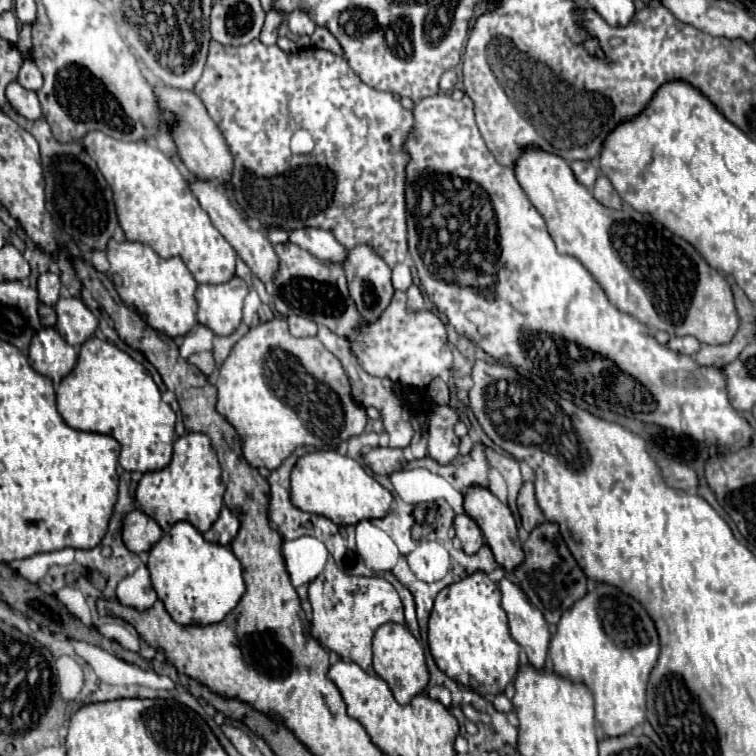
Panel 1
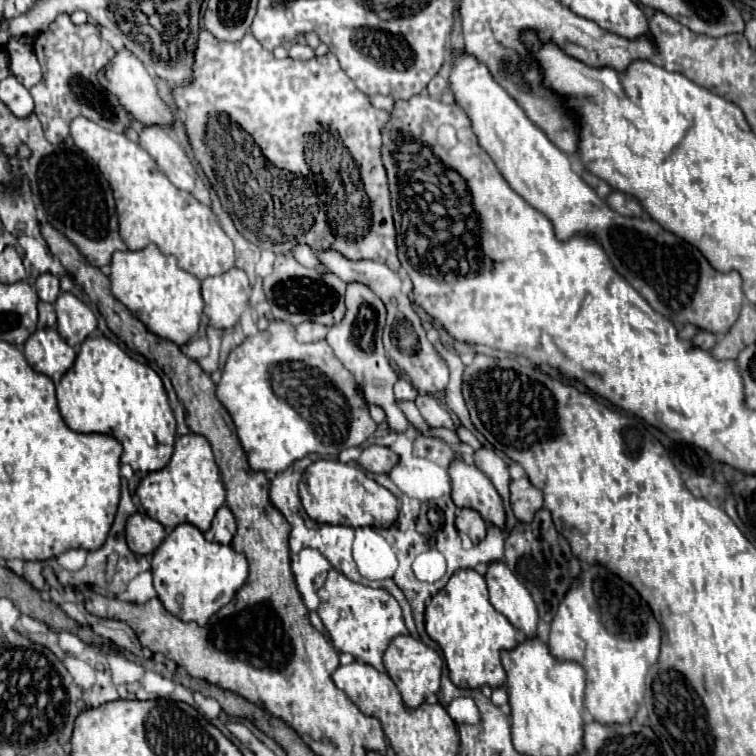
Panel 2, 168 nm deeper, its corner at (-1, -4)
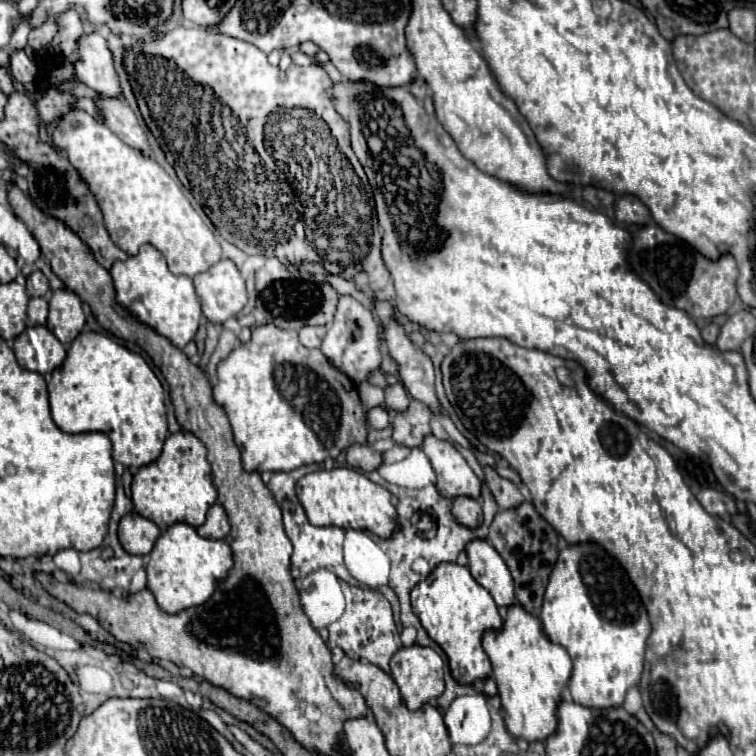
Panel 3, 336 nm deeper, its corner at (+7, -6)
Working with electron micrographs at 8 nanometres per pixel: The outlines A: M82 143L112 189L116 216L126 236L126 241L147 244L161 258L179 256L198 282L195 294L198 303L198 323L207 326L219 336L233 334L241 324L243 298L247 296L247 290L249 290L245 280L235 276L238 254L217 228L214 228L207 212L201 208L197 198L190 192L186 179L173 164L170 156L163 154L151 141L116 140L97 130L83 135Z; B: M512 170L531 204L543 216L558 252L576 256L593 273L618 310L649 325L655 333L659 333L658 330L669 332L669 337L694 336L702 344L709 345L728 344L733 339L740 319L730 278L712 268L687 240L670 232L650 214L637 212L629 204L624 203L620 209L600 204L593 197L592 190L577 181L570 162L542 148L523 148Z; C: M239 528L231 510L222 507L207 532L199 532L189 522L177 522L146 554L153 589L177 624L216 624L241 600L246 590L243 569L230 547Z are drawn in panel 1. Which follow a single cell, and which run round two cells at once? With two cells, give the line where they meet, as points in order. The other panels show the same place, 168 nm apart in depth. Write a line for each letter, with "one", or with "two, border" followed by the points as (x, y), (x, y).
A: two, border (234, 276), (221, 283), (198, 284)
B: one
C: two, border (203, 533), (202, 535), (209, 541), (229, 547)

